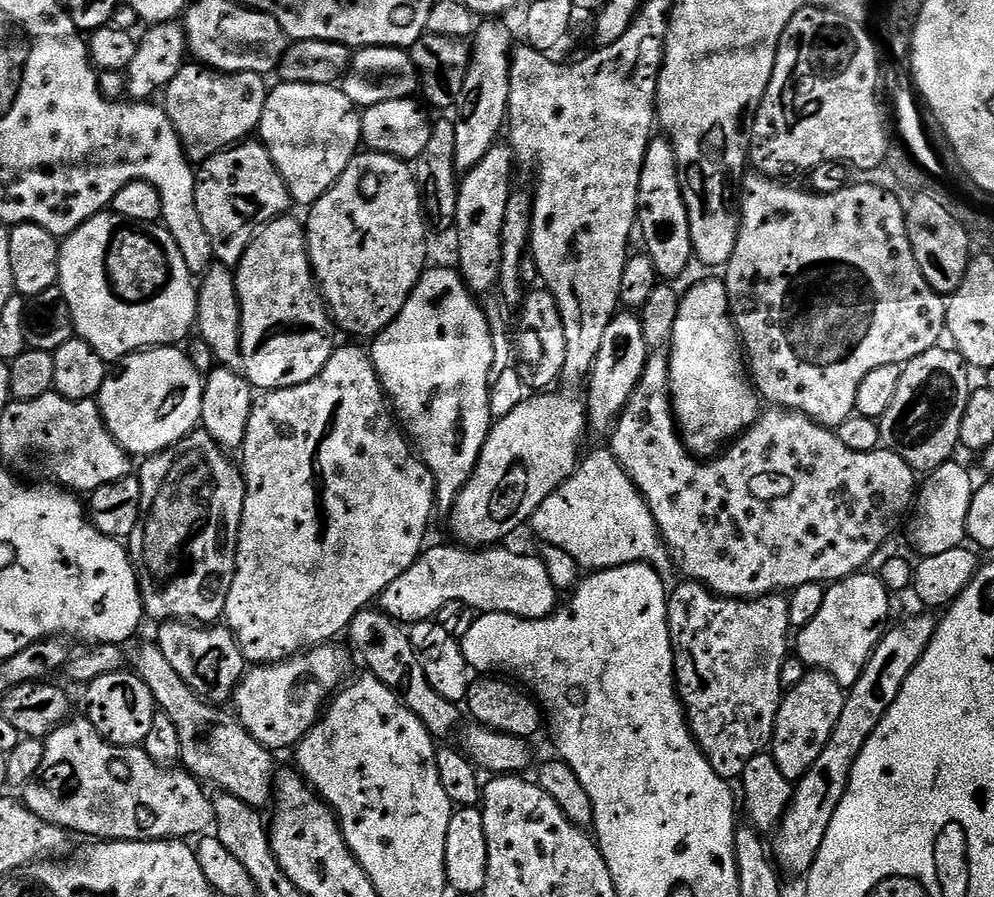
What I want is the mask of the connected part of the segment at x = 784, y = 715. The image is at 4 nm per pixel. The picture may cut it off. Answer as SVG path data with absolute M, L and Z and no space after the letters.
M819 670L809 671L798 686L783 693L772 731L770 754L786 779L798 782L808 773L810 766L818 762L818 754L826 750L826 742L830 742L830 734L834 734L834 726L838 726L838 718L842 718L845 695L845 689L834 682L830 674Z

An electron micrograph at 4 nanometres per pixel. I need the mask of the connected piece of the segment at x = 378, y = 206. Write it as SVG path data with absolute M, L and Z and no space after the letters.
M371 150L361 151L352 159L350 166L346 166L346 170L338 178L338 182L334 182L332 189L326 194L322 194L322 198L318 198L318 202L311 204L307 212L306 235L308 238L308 257L312 263L312 275L316 277L320 295L324 298L324 303L334 321L335 327L339 331L341 328L342 331L349 332L352 336L376 337L386 326L390 326L390 322L394 322L394 318L398 318L402 306L406 306L414 286L419 282L420 275L426 271L426 265L429 263L429 261L427 262L428 240L424 237L424 232L426 233L426 217L420 203L420 188L416 185L413 169L405 161L393 156Z

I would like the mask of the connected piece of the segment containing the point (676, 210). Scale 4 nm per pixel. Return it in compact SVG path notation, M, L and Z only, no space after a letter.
M653 137L648 144L639 175L638 206L636 207L638 232L642 234L645 255L651 260L657 275L666 282L674 282L693 261L690 242L689 216L683 185L679 180L677 156L667 137Z

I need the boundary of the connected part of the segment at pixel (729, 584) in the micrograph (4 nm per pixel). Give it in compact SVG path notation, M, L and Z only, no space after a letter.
M664 354L649 355L646 368L634 394L630 394L630 402L620 411L620 416L610 429L612 445L610 451L622 470L625 471L634 486L640 491L642 498L653 515L663 545L668 548L675 567L684 571L689 581L704 585L709 592L730 600L754 600L757 596L784 594L798 586L807 584L823 584L825 586L845 580L854 573L867 569L868 563L876 556L876 551L892 536L892 531L909 515L918 492L918 476L912 467L898 454L887 450L875 452L858 452L849 450L831 428L823 428L808 416L800 412L787 410L768 410L759 415L753 425L749 426L733 440L718 456L701 462L687 451L677 429L677 422L672 412L672 399L668 387L668 356Z

